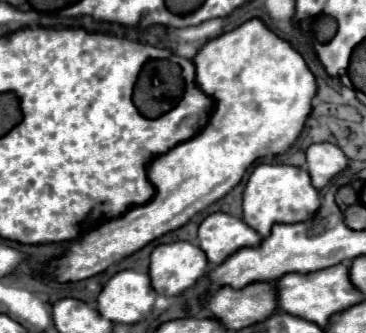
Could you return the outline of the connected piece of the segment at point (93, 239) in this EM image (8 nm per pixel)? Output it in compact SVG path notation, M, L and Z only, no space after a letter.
M251 19L243 23L241 27L223 33L203 45L203 49L195 55L195 81L197 87L207 95L213 97L215 109L209 117L209 123L201 133L197 133L193 139L179 143L171 151L159 155L153 159L147 167L147 177L151 185L155 187L155 195L151 201L131 207L121 217L103 219L83 231L79 241L73 241L69 249L49 263L49 267L43 271L45 277L51 277L59 283L69 281L81 281L87 277L93 277L101 271L105 271L109 265L133 255L135 251L143 249L147 243L155 241L157 237L183 227L195 213L203 211L223 195L227 195L245 175L247 167L253 165L259 157L267 153L285 153L295 139L299 137L303 123L311 111L311 99L317 91L315 77L307 69L303 57L283 39L279 39L275 33L271 33L259 19Z

